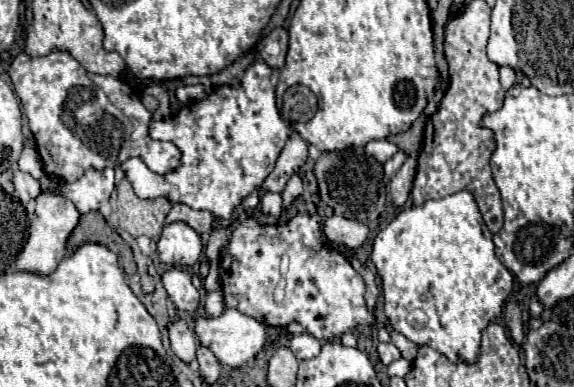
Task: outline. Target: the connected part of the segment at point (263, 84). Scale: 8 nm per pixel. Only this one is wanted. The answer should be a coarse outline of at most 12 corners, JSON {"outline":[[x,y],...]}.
{"outline":[[256,61],[150,137],[180,165],[122,169],[146,199],[228,219],[290,137]]}

